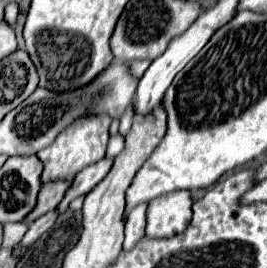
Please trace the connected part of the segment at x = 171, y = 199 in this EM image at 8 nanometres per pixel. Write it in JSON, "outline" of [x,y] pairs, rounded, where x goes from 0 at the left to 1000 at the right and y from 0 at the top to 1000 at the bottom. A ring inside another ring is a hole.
{"outline":[[[663,709],[663,724],[618,724],[588,754],[558,754],[551,776],[551,881],[558,888],[633,888],[678,873],[715,821],[723,739],[700,709]]]}

